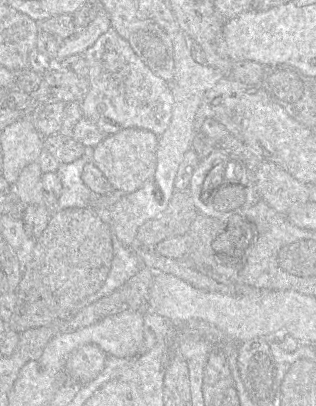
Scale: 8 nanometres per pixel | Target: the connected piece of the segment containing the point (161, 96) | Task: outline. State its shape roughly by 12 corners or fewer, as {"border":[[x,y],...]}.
{"border":[[112,27],[84,53],[83,117],[160,137],[169,84]]}

